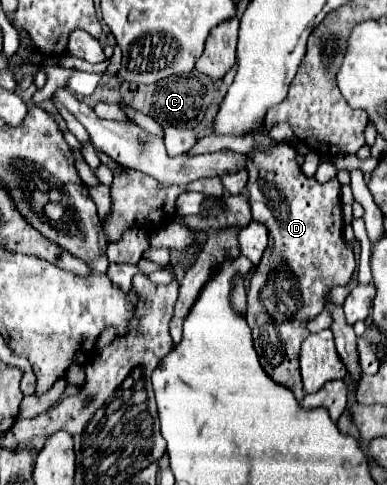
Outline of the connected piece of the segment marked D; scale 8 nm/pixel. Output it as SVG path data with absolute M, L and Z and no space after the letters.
M277 143L275 149L269 153L251 151L251 155L255 155L255 163L247 167L247 197L253 219L269 229L269 245L263 253L261 263L255 267L255 273L249 283L247 323L251 323L253 343L255 351L259 353L261 367L273 381L289 387L301 401L303 385L299 373L299 347L303 339L311 335L311 331L307 329L307 321L315 319L325 309L327 291L335 285L347 285L355 269L353 251L343 239L343 213L339 199L341 185L339 181L319 183L315 177L307 177L295 161L295 149L289 143Z

